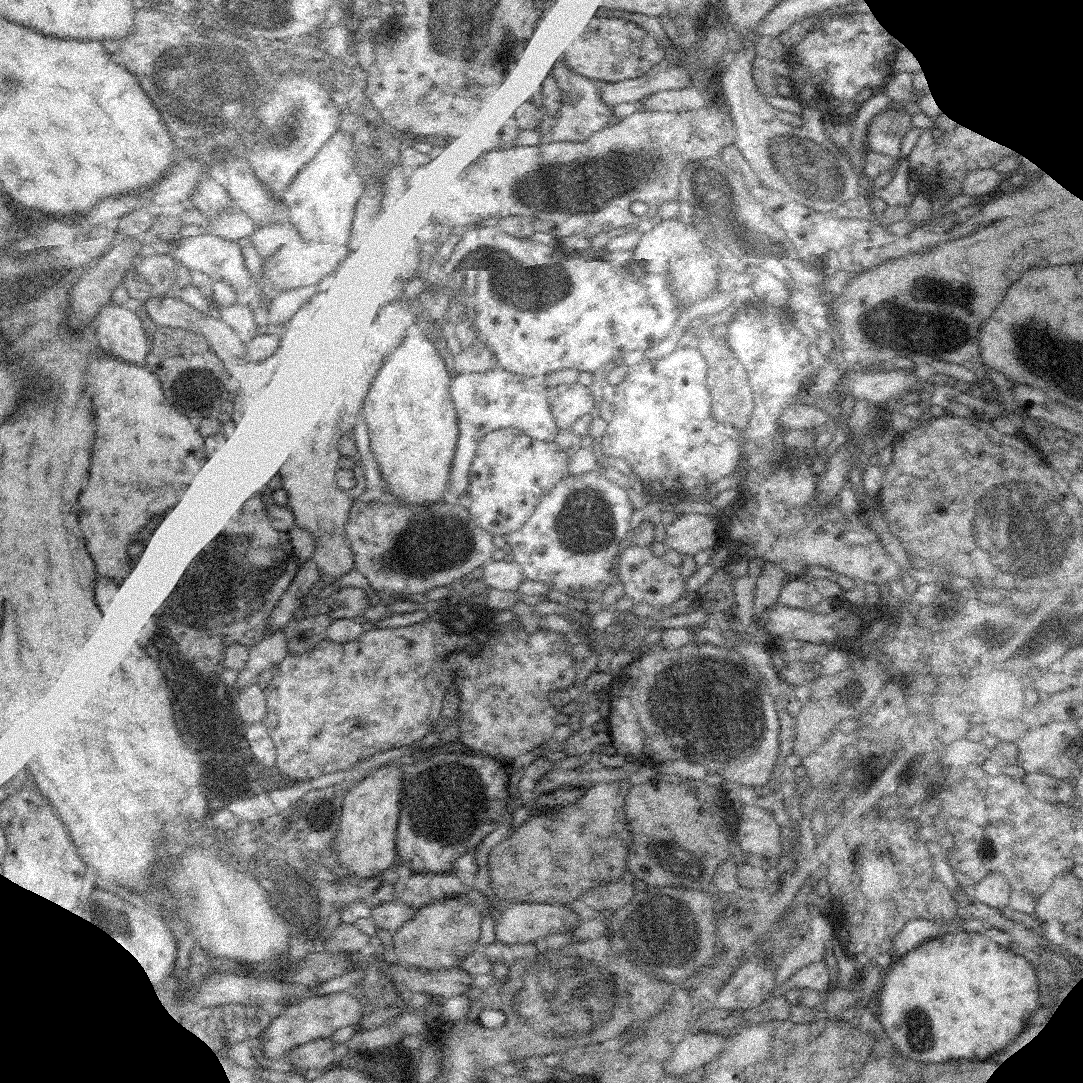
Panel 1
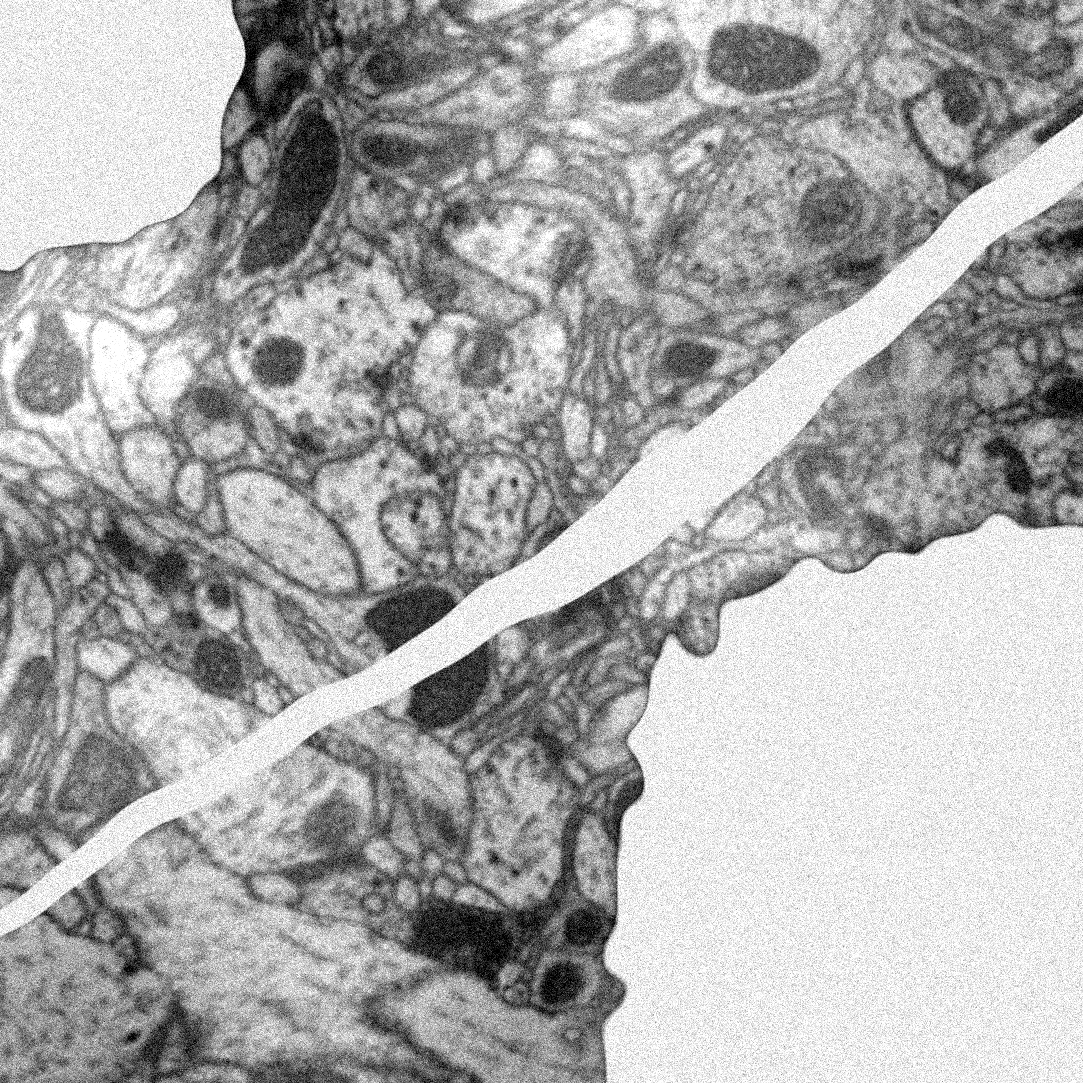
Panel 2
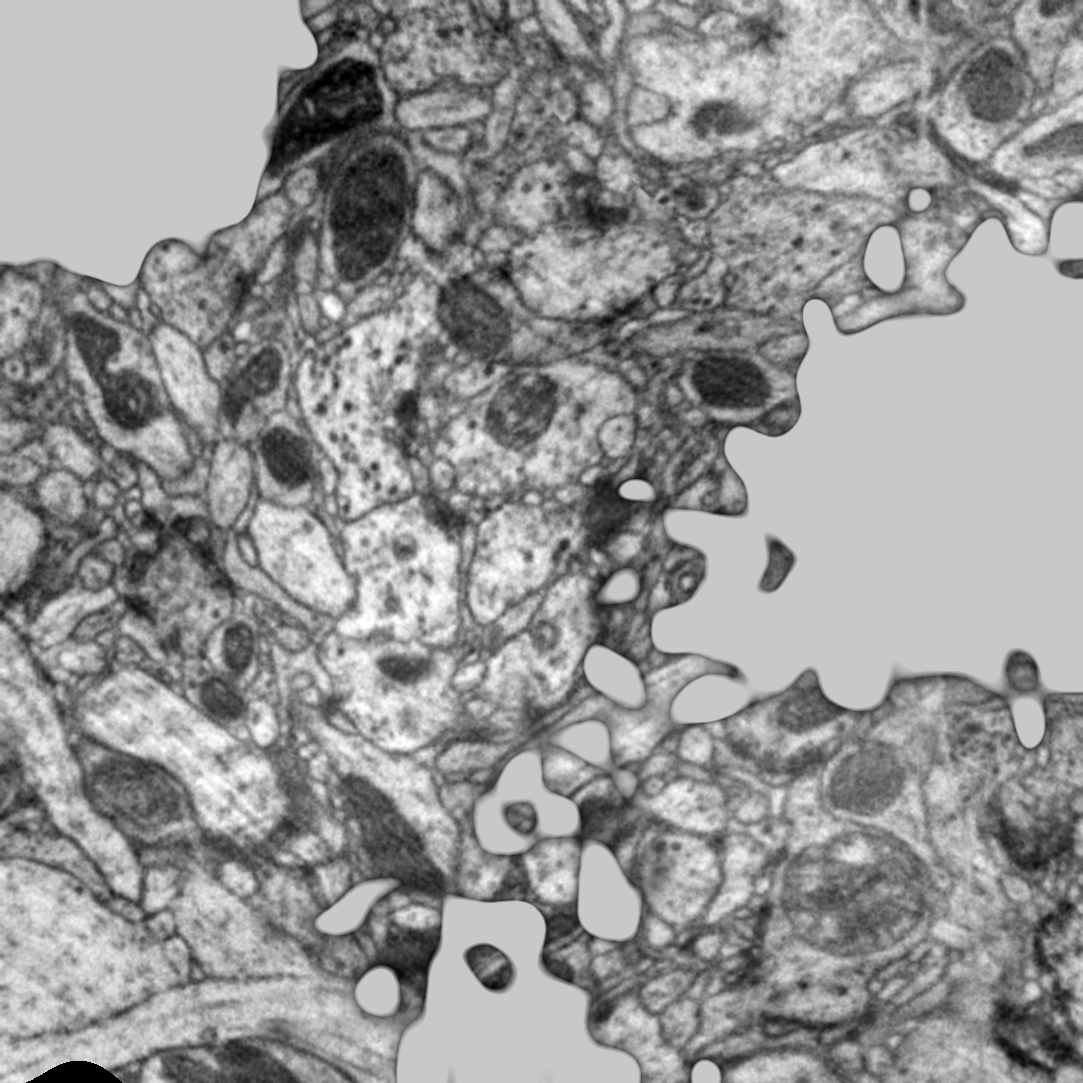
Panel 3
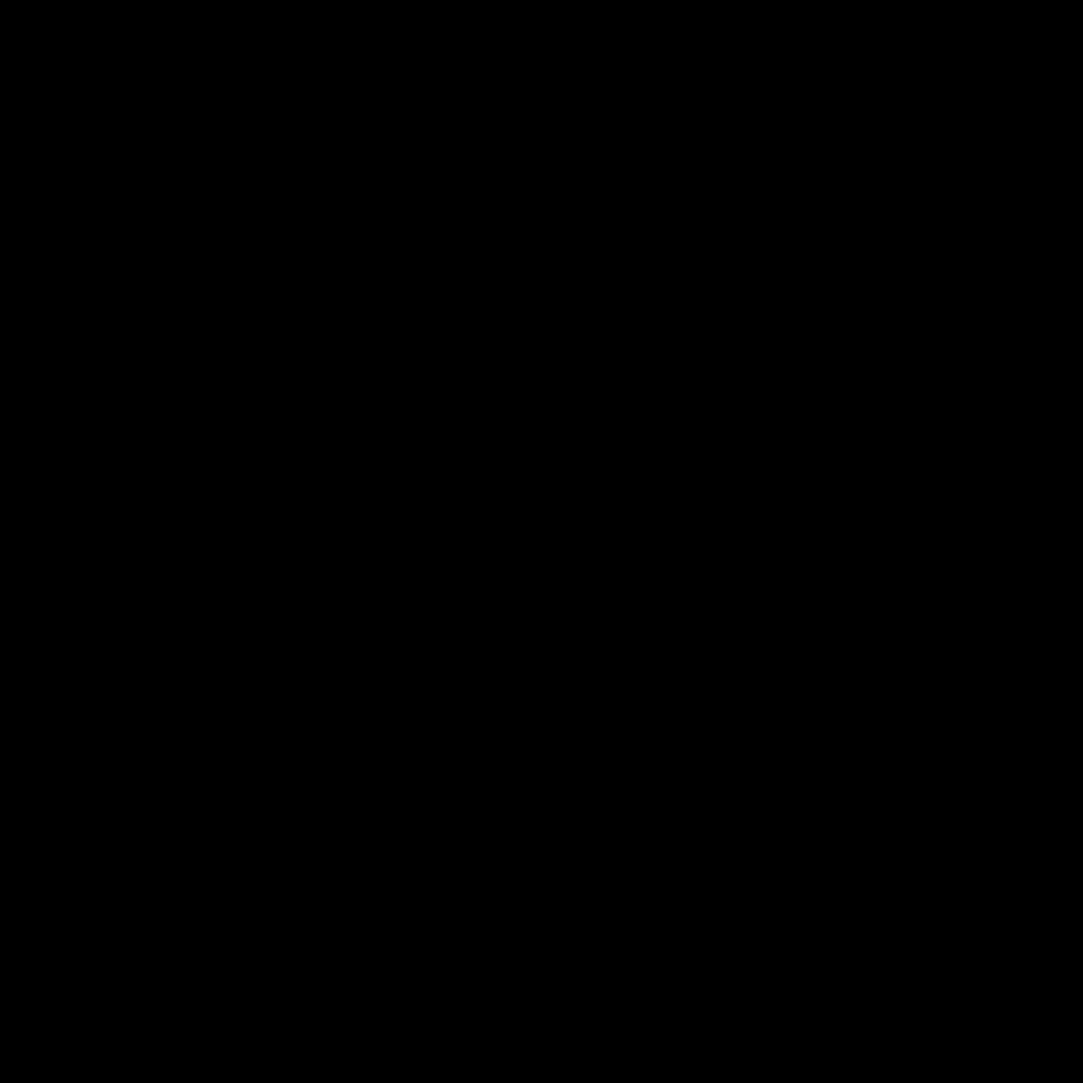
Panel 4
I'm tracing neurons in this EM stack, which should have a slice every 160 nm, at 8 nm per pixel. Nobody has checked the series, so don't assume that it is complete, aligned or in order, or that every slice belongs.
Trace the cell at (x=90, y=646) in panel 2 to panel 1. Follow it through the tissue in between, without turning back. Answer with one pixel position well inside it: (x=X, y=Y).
(x=119, y=332)

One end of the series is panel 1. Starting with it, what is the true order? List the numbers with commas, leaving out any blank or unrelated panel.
1, 2, 3

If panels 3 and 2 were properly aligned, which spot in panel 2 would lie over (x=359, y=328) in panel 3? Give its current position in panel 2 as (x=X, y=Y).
(x=306, y=282)

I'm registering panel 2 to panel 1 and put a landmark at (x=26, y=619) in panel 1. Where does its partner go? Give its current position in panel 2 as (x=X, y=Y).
(x=221, y=968)

